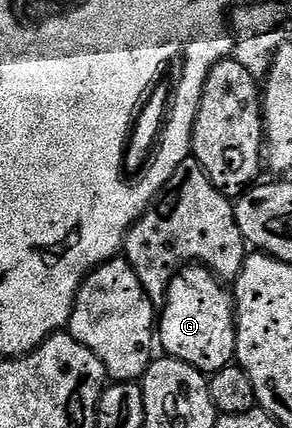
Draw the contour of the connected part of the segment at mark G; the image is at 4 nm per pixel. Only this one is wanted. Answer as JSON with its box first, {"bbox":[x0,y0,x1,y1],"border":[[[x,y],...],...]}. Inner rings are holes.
{"bbox":[156,264,238,376],"border":[[[195,264],[179,270],[166,290],[166,301],[161,303],[156,338],[169,357],[184,360],[207,376],[231,365],[238,348],[236,302],[231,291],[204,266]]]}

